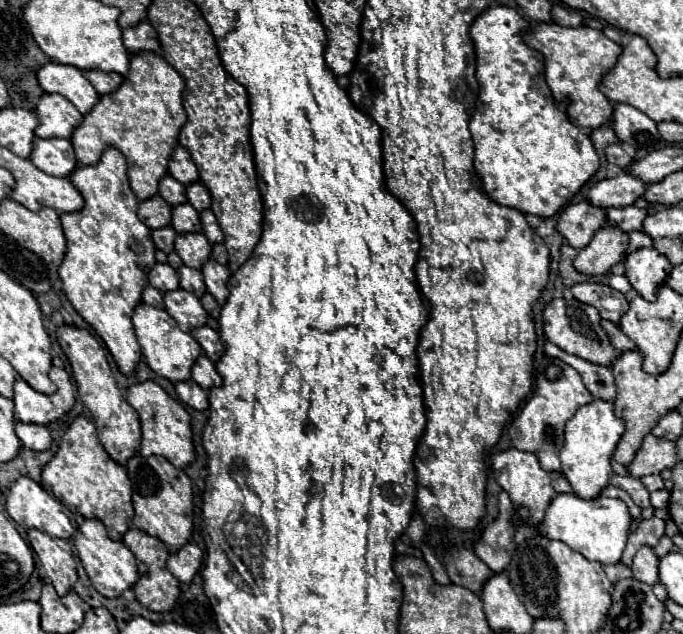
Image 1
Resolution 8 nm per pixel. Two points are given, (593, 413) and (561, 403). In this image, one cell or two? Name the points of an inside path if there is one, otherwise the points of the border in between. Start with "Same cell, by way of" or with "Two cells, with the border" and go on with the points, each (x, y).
Two cells, with the border (561, 472), (559, 455), (565, 442), (566, 424), (582, 406), (591, 404), (595, 399)

